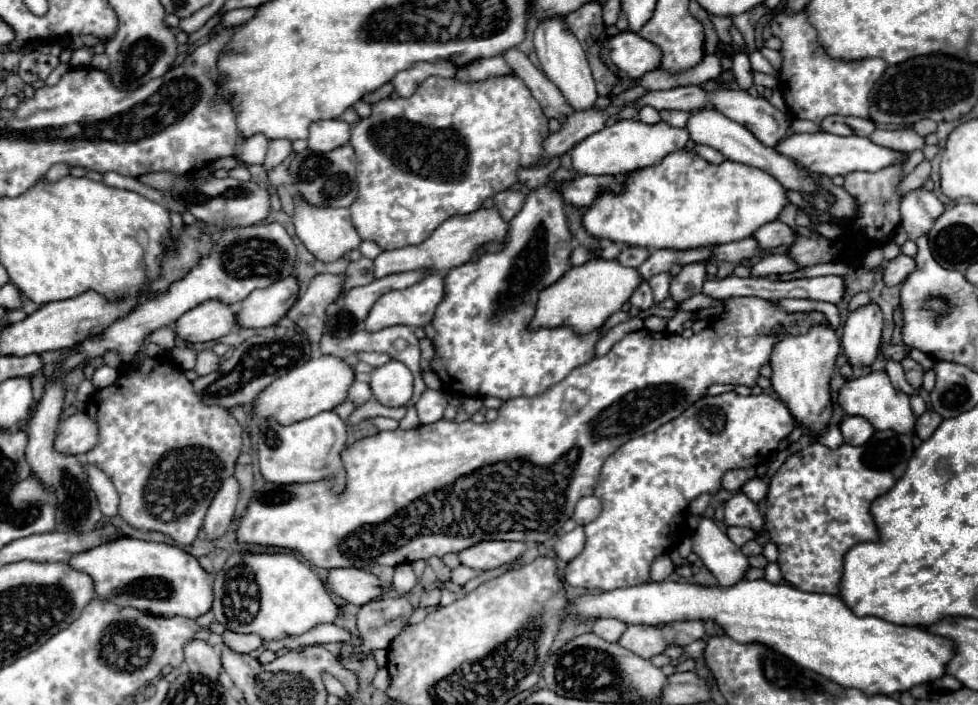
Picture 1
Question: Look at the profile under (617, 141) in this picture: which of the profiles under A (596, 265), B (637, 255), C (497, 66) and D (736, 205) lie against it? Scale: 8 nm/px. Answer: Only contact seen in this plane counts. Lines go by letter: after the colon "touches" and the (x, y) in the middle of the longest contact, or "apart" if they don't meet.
A: apart
B: apart
C: apart
D: touches (658, 162)

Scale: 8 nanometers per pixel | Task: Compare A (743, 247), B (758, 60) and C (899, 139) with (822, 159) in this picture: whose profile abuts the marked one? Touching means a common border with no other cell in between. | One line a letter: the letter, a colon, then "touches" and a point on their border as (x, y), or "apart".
A: apart
B: apart
C: touches (888, 146)

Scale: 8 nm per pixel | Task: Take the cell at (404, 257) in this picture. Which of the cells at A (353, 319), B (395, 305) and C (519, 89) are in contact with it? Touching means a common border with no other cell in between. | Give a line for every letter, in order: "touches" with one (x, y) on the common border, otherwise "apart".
A: touches (403, 272)
B: touches (436, 271)
C: touches (433, 230)

